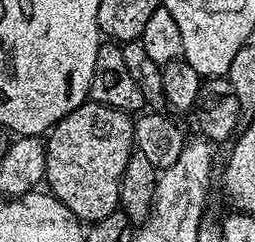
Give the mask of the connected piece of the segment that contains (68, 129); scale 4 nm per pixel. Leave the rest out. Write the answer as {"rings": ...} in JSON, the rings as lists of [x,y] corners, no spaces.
{"rings":[[[85,101],[76,110],[69,112],[60,122],[51,127],[45,138],[47,151],[47,173],[45,186],[55,195],[69,212],[76,214],[80,222],[90,224],[105,220],[105,216],[116,213],[120,209],[119,189],[121,176],[125,172],[125,164],[129,164],[135,150],[135,124],[132,115],[126,110],[109,108],[100,102]]]}

